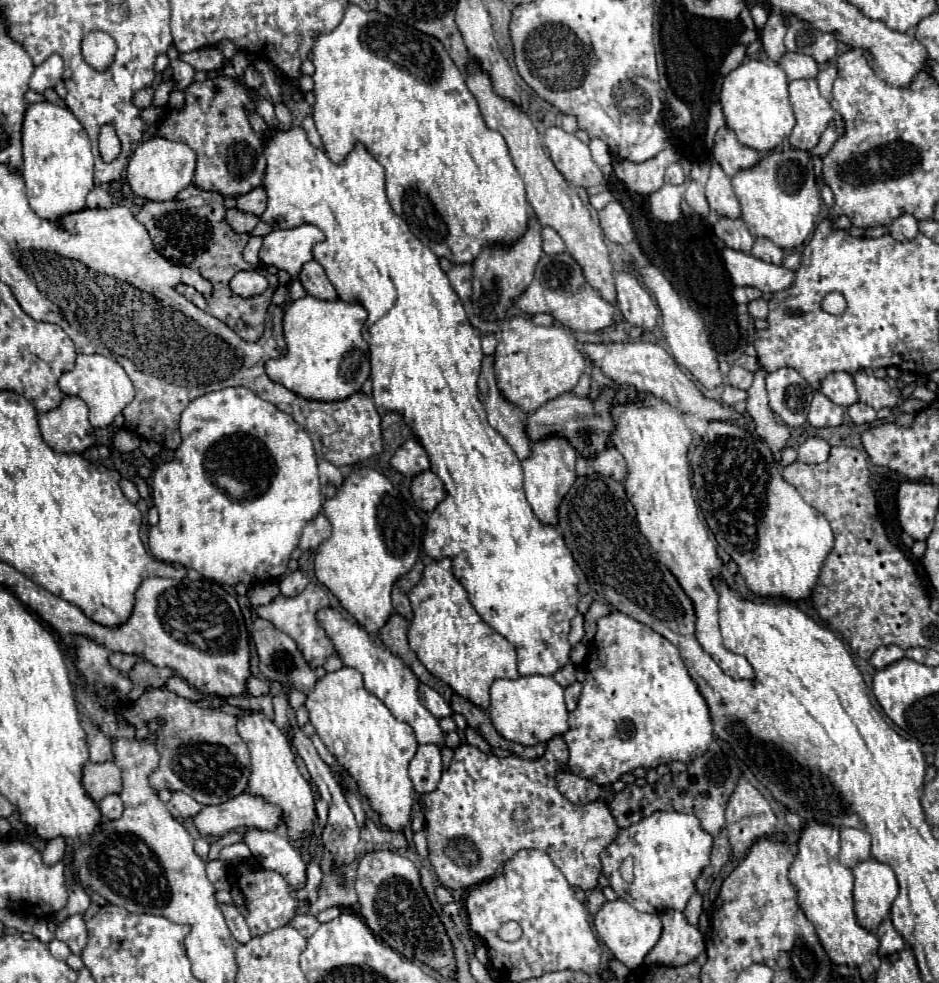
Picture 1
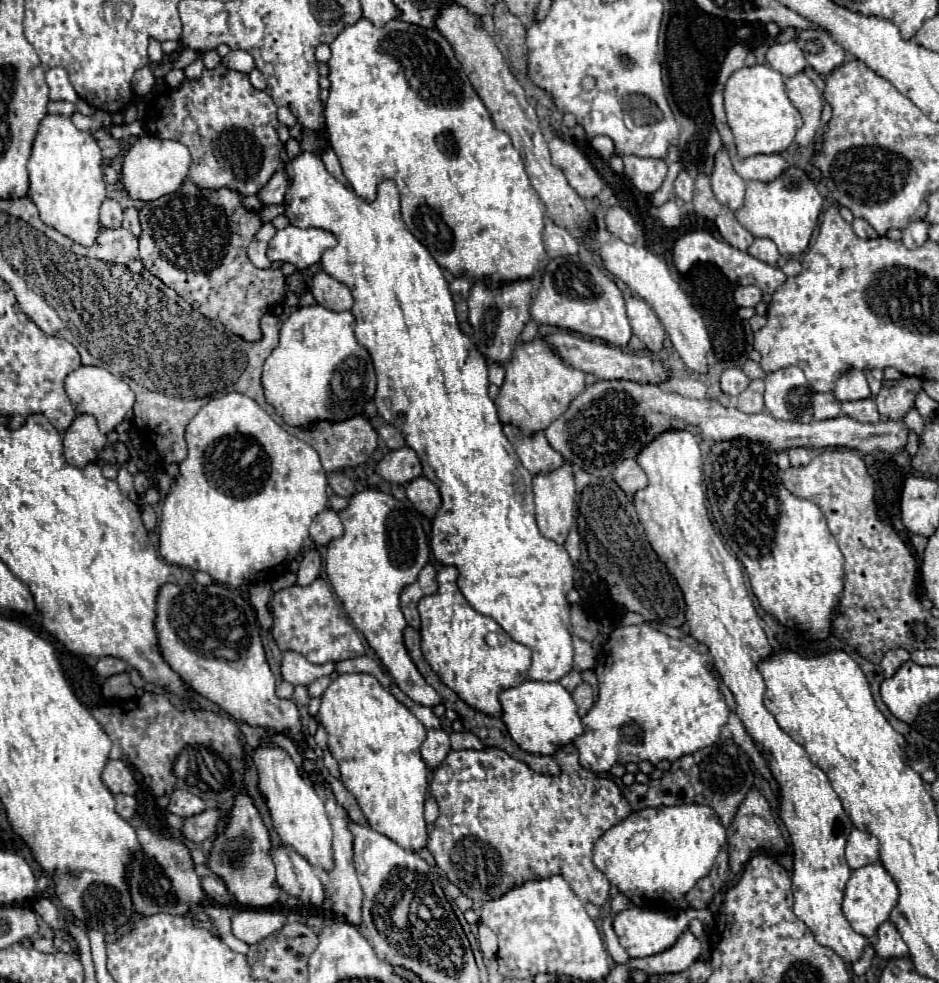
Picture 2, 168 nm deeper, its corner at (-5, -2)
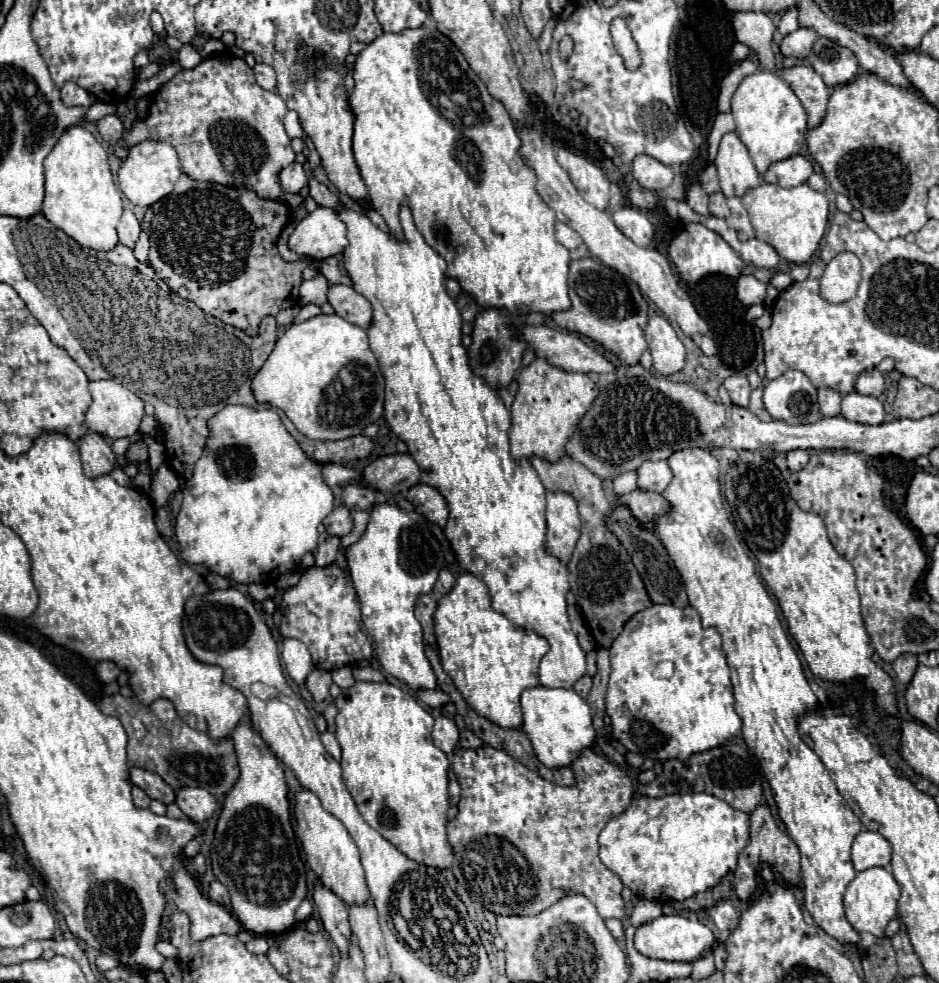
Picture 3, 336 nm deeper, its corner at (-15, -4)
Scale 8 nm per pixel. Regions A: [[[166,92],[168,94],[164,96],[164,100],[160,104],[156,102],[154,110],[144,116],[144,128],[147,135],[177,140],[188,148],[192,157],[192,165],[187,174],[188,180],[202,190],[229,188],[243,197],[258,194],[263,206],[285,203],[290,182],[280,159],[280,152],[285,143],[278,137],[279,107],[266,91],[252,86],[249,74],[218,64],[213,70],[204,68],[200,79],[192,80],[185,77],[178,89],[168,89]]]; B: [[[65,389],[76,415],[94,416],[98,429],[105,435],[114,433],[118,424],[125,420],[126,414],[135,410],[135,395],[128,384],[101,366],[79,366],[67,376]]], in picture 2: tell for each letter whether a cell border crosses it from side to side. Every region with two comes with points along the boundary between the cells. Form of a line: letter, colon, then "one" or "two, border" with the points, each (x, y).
A: two, border (283, 168), (279, 169), (269, 179), (259, 190), (259, 194)
B: one

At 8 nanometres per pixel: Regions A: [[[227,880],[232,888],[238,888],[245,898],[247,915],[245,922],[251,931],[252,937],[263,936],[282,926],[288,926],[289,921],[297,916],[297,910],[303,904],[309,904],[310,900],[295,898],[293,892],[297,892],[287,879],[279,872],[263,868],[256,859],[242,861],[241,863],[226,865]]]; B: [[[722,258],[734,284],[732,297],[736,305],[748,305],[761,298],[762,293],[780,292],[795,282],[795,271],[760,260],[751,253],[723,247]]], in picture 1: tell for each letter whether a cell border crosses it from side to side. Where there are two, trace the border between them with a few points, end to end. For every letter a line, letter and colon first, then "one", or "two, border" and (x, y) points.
A: one
B: two, border (734, 287), (752, 286), (756, 287), (761, 293)

